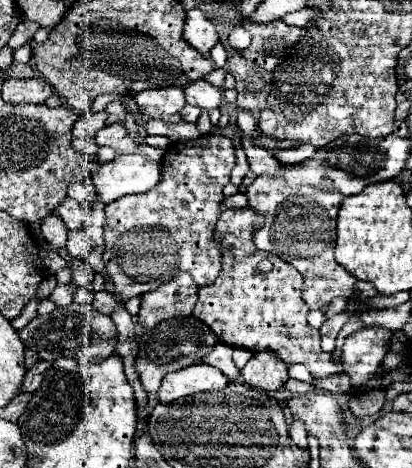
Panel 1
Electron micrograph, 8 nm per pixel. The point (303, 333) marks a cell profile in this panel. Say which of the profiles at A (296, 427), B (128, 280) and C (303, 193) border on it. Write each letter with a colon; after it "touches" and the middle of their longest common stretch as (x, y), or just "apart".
A: apart
B: touches (220, 252)
C: touches (277, 256)

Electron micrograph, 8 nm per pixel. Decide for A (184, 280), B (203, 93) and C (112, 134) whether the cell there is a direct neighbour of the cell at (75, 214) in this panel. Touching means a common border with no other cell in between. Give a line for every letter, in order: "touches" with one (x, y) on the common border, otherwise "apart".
A: apart
B: apart
C: apart

